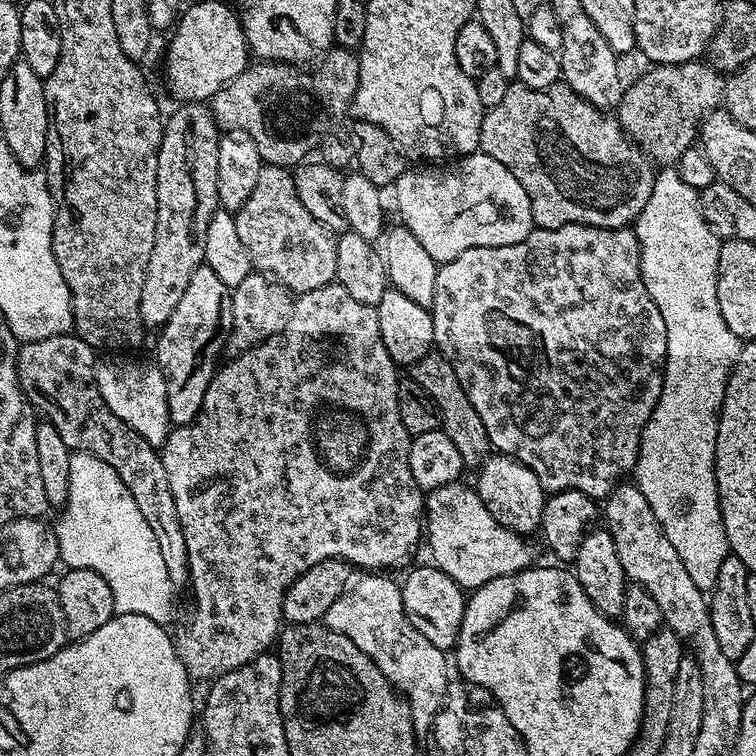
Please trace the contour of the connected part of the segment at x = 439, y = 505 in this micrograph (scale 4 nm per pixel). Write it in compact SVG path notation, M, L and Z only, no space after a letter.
M464 482L447 484L441 488L433 488L426 496L426 544L432 551L431 563L441 568L454 582L465 590L475 590L494 578L509 576L533 567L536 552L532 549L531 539L521 533L510 530L486 510L482 498L476 493L475 487L464 485Z

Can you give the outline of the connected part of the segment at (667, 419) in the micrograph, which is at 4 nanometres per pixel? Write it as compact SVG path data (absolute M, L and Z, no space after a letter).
M664 166L657 171L654 190L650 194L650 202L646 202L642 214L634 221L634 231L640 243L642 282L650 294L650 298L654 298L654 306L658 306L658 314L662 314L662 322L666 322L666 362L664 363L662 394L654 406L651 418L649 418L642 430L640 453L636 459L634 469L634 483L646 498L646 502L650 502L650 510L654 510L654 518L658 518L666 538L670 538L670 546L674 546L674 550L678 550L678 558L682 558L682 566L686 566L686 574L690 574L690 579L694 582L694 586L698 586L700 592L708 594L711 593L712 588L718 582L718 566L722 566L722 562L730 554L728 539L726 538L726 526L720 509L718 482L716 481L716 439L718 438L718 426L720 425L720 408L724 404L726 386L732 369L735 368L738 362L742 347L742 341L734 335L733 331L730 330L730 326L726 326L726 321L722 318L722 310L718 310L718 254L720 253L722 240L715 229L708 224L705 213L701 209L698 192L687 185L679 176L677 169L672 166Z

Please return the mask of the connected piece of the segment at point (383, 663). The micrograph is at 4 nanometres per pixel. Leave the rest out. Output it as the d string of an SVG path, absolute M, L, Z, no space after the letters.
M360 574L360 577L353 579L351 583L344 589L344 593L338 598L334 598L334 603L330 605L330 610L326 610L322 623L325 624L328 629L338 634L346 634L346 638L350 638L350 642L354 642L354 646L358 646L358 650L362 650L362 654L366 654L371 658L378 666L378 670L382 670L382 674L386 674L386 678L396 687L396 691L402 693L403 696L408 698L408 705L412 711L412 721L414 722L414 730L416 731L417 737L424 738L431 733L433 729L433 720L440 712L444 705L445 697L448 695L450 687L450 680L448 680L448 668L450 672L450 664L446 659L446 653L442 650L438 650L438 646L432 645L429 640L422 638L422 634L418 634L418 630L414 630L414 626L410 626L410 618L406 618L406 610L402 606L402 594L400 593L401 585L396 584L391 580L391 575L388 574Z

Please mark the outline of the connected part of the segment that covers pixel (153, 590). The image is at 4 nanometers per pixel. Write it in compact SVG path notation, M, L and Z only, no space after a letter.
M73 451L70 456L68 502L62 508L62 513L64 528L55 529L61 561L69 569L81 568L101 575L113 591L113 606L117 613L146 614L152 620L164 618L174 595L170 574L166 574L166 562L162 559L158 538L154 538L154 530L150 530L150 522L142 518L142 510L138 510L134 494L130 494L119 474L102 462L102 458L89 452Z

